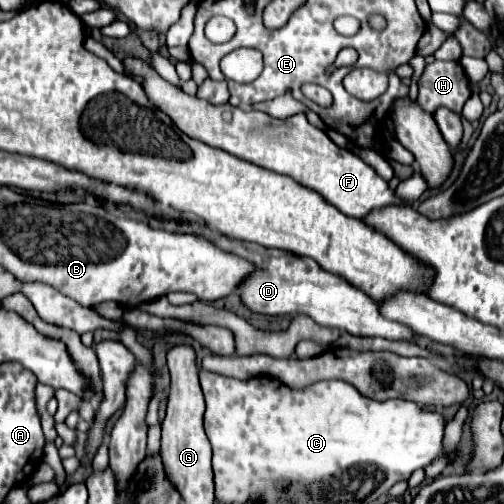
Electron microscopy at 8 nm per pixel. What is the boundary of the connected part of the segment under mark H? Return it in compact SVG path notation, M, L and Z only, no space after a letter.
M434 61L418 79L418 103L426 113L434 115L438 107L460 113L468 97L470 79L458 61Z

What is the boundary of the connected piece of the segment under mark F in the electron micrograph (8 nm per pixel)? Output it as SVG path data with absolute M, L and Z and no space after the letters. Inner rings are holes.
M128 55L122 59L122 65L128 75L142 77L142 87L146 97L156 103L156 107L174 121L174 125L192 139L198 139L210 147L224 149L244 161L256 163L264 169L276 171L280 175L292 177L296 183L320 193L330 205L348 217L362 219L374 209L386 205L402 205L394 191L382 177L376 177L376 171L366 165L358 155L340 149L330 141L330 137L308 123L304 113L292 115L288 119L274 119L260 111L244 111L240 107L212 105L198 97L186 95L180 87L164 81L146 61Z

